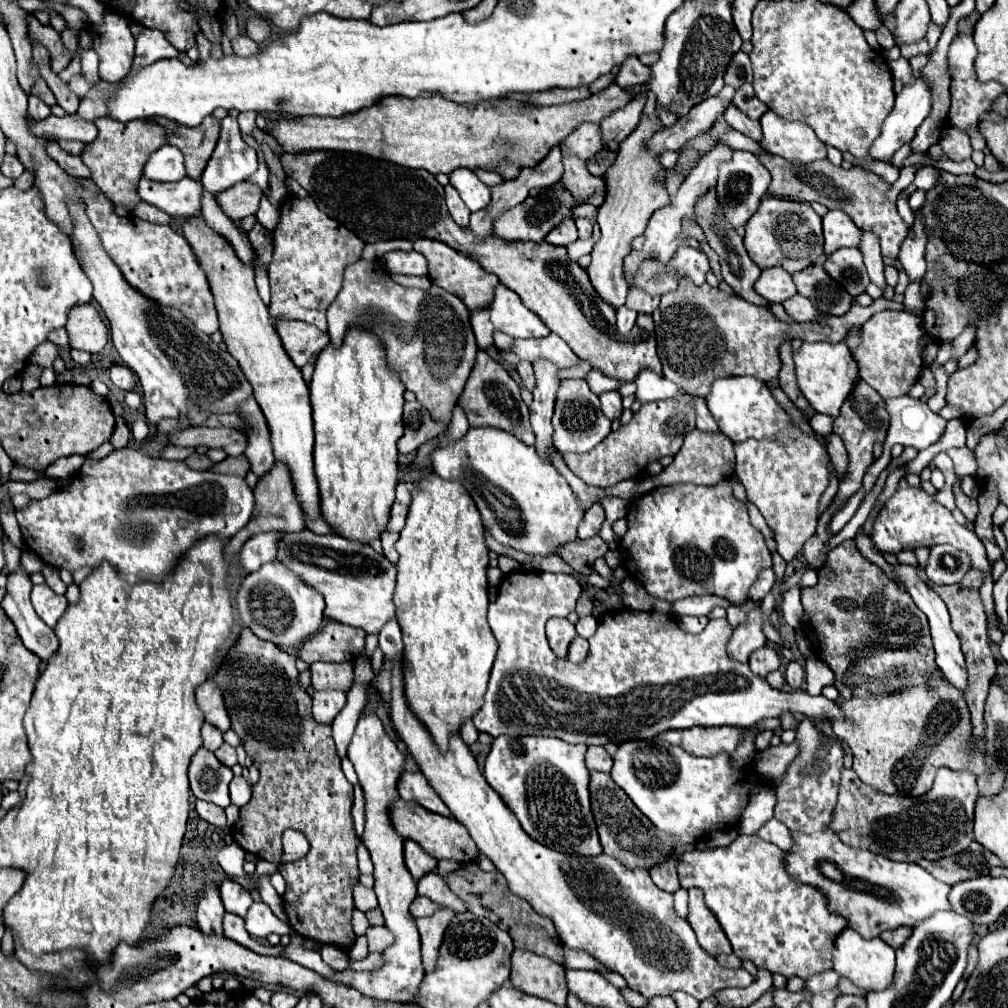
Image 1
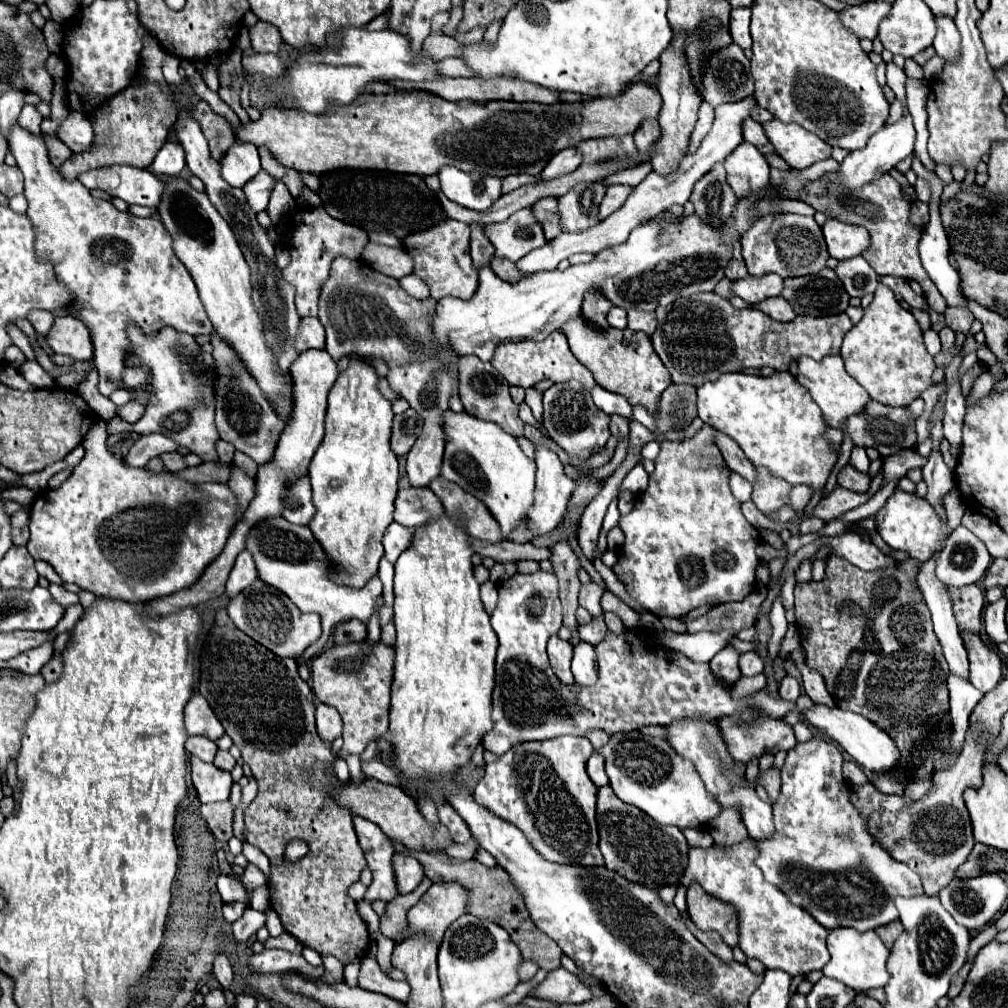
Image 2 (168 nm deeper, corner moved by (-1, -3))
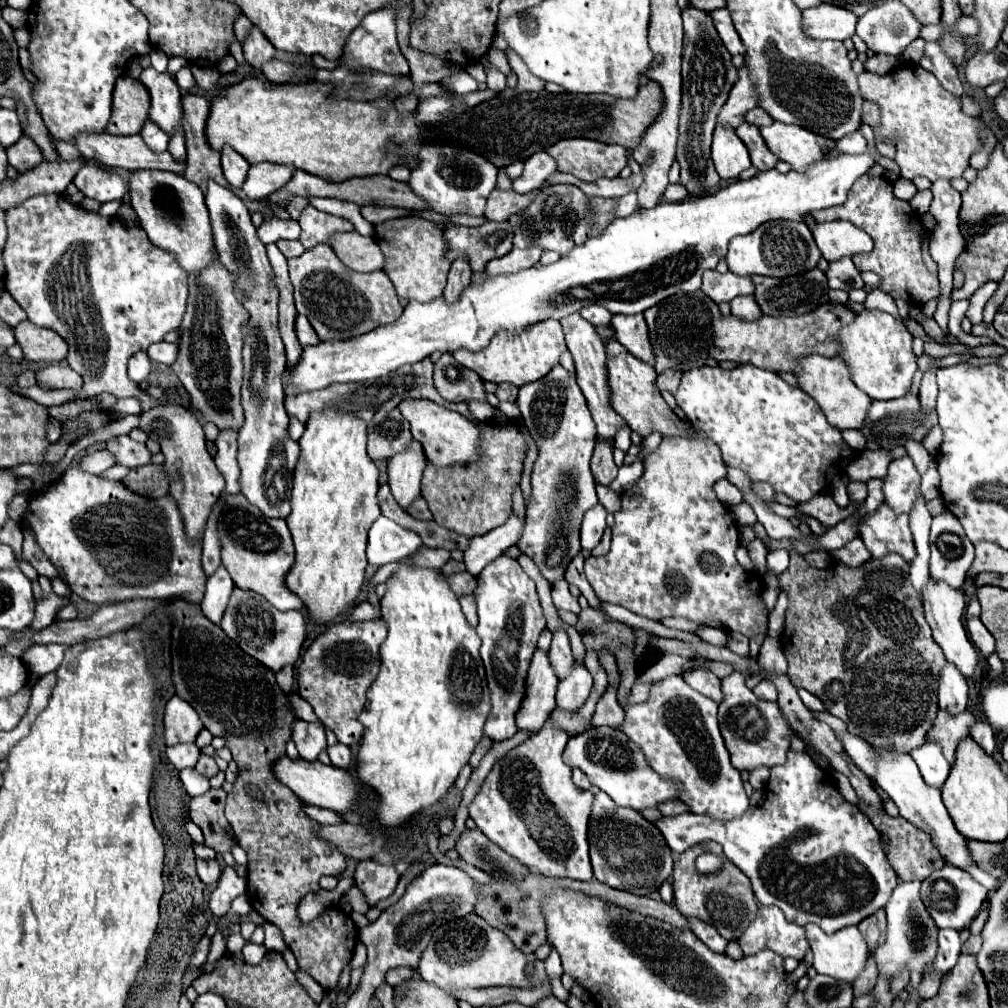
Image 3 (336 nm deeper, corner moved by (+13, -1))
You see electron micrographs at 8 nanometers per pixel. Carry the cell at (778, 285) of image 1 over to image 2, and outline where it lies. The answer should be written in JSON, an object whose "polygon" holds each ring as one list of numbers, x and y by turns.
{"polygon":[[766,274,766,276,746,276,740,280,730,282,728,278,720,280,716,286,716,294,730,298,730,296,740,296,744,302,748,304,756,304,764,298,772,298,772,296,780,296,784,284,784,280,778,274]]}

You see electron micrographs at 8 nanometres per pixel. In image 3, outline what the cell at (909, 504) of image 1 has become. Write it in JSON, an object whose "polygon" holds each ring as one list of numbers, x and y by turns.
{"polygon":[[882,502,876,512,866,514,858,522,860,538,874,558,896,552,904,560,912,560,912,532,908,526,908,514,896,514]]}

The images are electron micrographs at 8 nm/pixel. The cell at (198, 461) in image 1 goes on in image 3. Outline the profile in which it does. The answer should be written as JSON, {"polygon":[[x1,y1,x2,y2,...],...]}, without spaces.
{"polygon":[[118,436,118,438,110,438,106,442,106,448,112,450,112,454,116,454,118,464,130,466,130,468,138,468,138,466,146,466,152,462,152,454,146,448,146,444,134,442,128,436]]}

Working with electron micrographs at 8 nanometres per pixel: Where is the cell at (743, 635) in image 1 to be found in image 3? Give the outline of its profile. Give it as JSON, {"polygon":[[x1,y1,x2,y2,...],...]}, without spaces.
{"polygon":[[692,668,684,674,684,682,698,690,700,694,714,698,716,702,722,700,722,690,720,690,720,678,714,676,710,670,704,668]]}

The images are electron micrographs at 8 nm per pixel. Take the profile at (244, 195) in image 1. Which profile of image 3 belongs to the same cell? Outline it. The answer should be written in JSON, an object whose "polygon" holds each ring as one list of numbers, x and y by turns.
{"polygon":[[270,162,250,166,242,192,246,200,264,200,274,190,280,190,292,178,292,172,294,172,292,166,280,166]]}

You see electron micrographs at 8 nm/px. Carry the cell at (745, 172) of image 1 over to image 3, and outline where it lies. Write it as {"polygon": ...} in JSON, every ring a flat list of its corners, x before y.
{"polygon":[[722,126,714,130,712,160,722,180,736,180,746,168,752,166,744,142,740,142,734,130,724,130]]}

